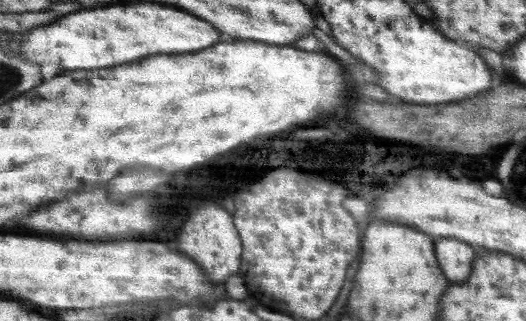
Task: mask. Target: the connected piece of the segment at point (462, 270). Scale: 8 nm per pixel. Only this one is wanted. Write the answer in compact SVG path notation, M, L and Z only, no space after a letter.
M441 238L437 239L437 252L441 267L453 283L467 283L471 279L478 255L470 244L456 238Z

